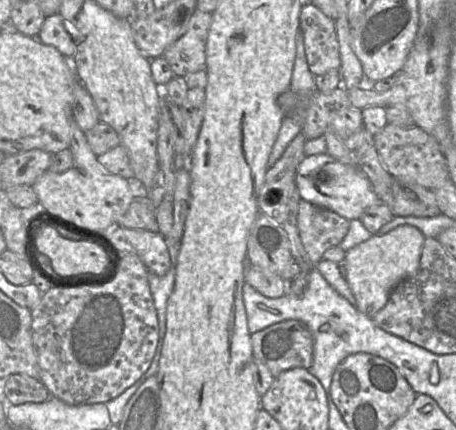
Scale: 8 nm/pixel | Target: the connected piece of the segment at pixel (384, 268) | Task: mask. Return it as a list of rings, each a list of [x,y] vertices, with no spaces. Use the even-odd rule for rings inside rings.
[[[401,225],[383,235],[372,235],[367,241],[346,252],[343,262],[346,281],[356,299],[356,308],[370,318],[387,303],[393,289],[414,275],[419,267],[425,236],[411,225]]]

